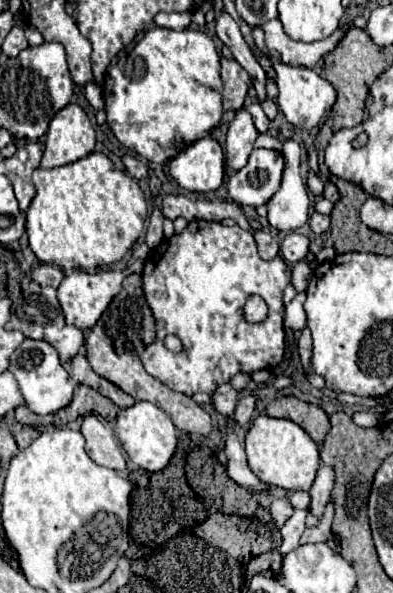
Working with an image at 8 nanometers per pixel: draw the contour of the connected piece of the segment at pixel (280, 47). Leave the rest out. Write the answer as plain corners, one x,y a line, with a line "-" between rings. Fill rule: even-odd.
277,18
269,20
269,22
263,22
259,26
265,32
265,46
267,46
269,56
281,60
283,64
305,66
305,68
315,66
327,52
331,52
347,30
347,28
339,28
333,36
329,36
325,40
305,44
305,42
295,42
289,36
285,36
283,26

